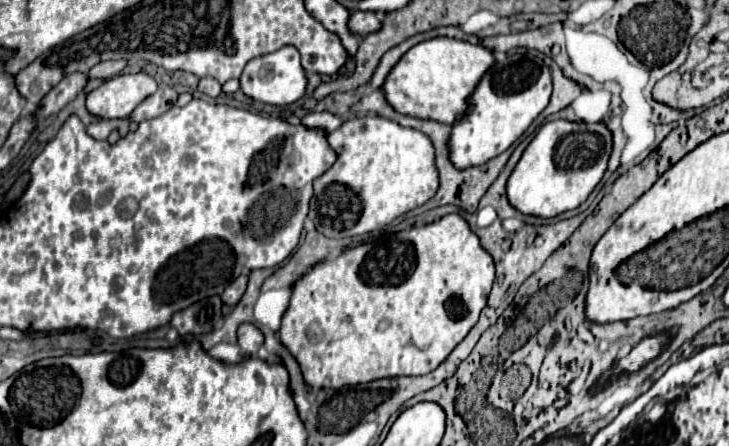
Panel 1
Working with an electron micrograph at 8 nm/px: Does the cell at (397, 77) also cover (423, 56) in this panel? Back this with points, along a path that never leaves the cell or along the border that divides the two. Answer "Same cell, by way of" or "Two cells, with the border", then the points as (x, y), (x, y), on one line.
Same cell, by way of (404, 69)

